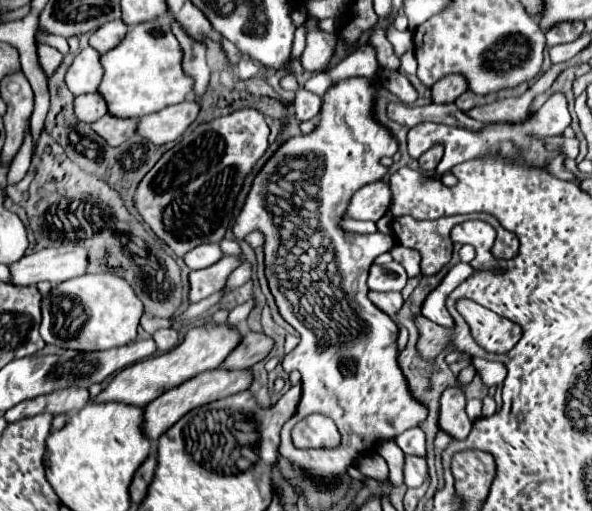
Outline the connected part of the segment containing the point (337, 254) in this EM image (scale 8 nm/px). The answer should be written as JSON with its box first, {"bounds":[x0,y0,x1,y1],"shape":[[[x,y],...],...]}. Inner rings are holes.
{"bounds":[233,78,427,486],"shape":[[[349,78],[331,86],[323,96],[319,126],[311,134],[287,140],[275,152],[275,156],[257,174],[247,202],[233,226],[237,238],[247,236],[253,230],[265,232],[265,274],[269,288],[281,316],[301,334],[299,344],[285,356],[283,370],[287,374],[293,370],[301,372],[303,394],[295,416],[281,430],[279,452],[291,462],[293,468],[305,472],[319,486],[347,478],[347,468],[351,468],[363,454],[375,452],[379,442],[395,438],[403,434],[403,430],[417,426],[427,414],[427,408],[411,396],[399,370],[397,324],[367,298],[369,268],[373,260],[379,254],[389,252],[395,242],[387,234],[347,234],[339,228],[339,220],[345,214],[345,206],[351,196],[365,184],[381,180],[387,168],[381,166],[379,160],[383,156],[393,156],[399,148],[389,130],[377,124],[371,116],[377,88],[377,78]],[[269,178],[277,178],[277,182],[273,182],[273,188],[267,190]],[[291,178],[321,178],[317,200],[315,186],[295,186],[291,184],[295,182]],[[333,270],[339,276],[343,298],[333,282]],[[301,280],[307,286],[309,282],[315,286],[301,288]],[[307,294],[317,294],[323,298],[325,308],[331,306],[331,310],[327,312],[325,308],[313,306],[305,308],[303,304],[309,302]],[[337,298],[341,304],[337,304],[335,310],[333,306]],[[313,412],[333,418],[341,432],[339,446],[329,450],[301,450],[293,446],[291,428],[303,416]]]}

